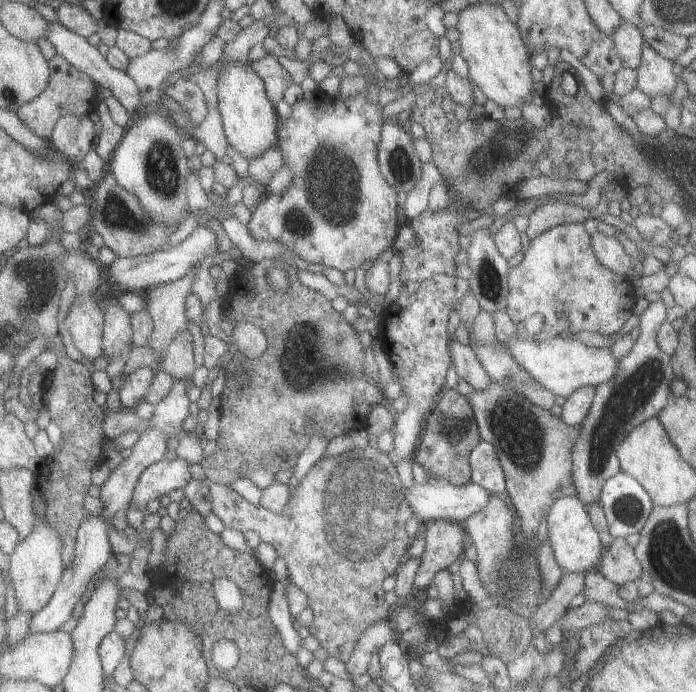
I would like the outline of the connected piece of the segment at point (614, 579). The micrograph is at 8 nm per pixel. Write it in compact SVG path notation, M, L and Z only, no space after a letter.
M618 537L602 550L594 570L615 585L635 581L641 574L632 548L623 537Z

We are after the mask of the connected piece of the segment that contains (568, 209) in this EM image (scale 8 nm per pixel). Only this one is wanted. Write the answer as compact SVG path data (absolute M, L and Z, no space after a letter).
M552 198L547 204L538 206L527 216L527 226L524 232L529 239L541 234L549 228L564 223L583 223L589 219L590 208L581 208L567 204L564 200Z

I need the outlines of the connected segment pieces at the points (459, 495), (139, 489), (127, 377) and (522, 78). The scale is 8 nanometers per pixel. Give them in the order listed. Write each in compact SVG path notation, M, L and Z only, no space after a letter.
M431 479L422 484L413 484L410 488L405 489L404 496L412 515L420 523L440 519L457 524L480 512L487 505L490 498L490 495L485 490L470 481L463 485L451 485L445 480L433 481Z
M173 458L171 461L160 459L147 466L137 478L131 506L142 510L148 502L167 495L174 489L183 489L191 480L190 465L182 459Z
M148 367L133 370L130 374L124 374L115 384L119 390L120 407L125 410L133 410L143 401L145 392L155 371Z
M478 3L457 14L455 29L459 31L461 58L467 66L467 78L487 100L497 106L520 108L533 96L533 81L528 64L529 50L521 41L517 28L497 4Z

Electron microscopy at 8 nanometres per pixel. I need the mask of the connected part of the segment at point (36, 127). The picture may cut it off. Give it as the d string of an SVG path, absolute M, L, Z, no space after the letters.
M57 54L49 58L46 64L50 74L45 88L36 98L17 108L14 114L32 134L48 140L58 119L66 115L87 116L93 111L95 101L93 94L97 86L87 77L87 74L78 72Z

